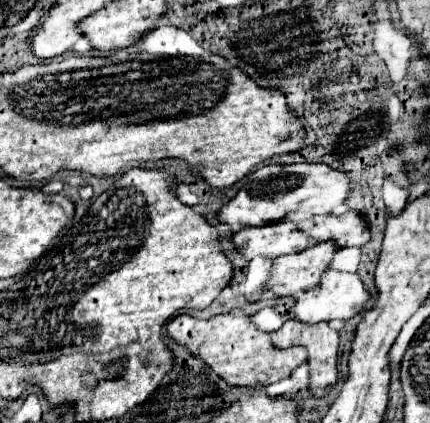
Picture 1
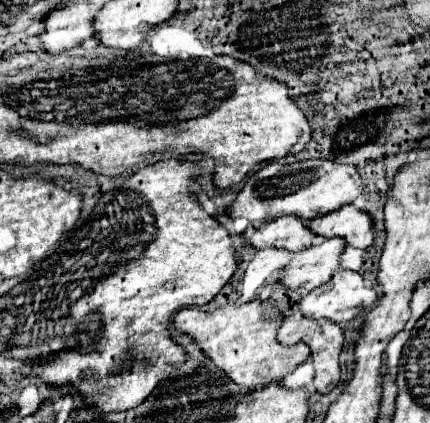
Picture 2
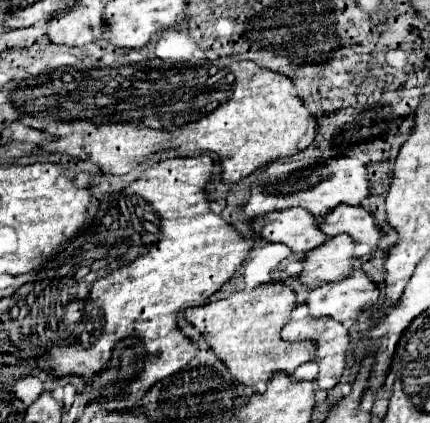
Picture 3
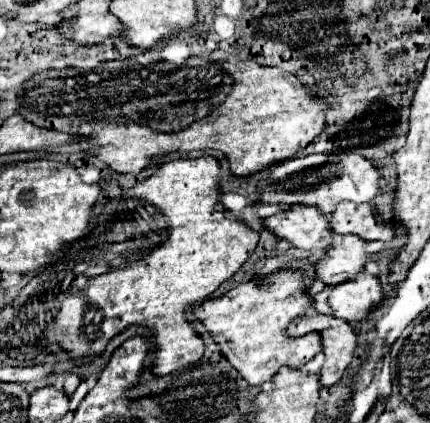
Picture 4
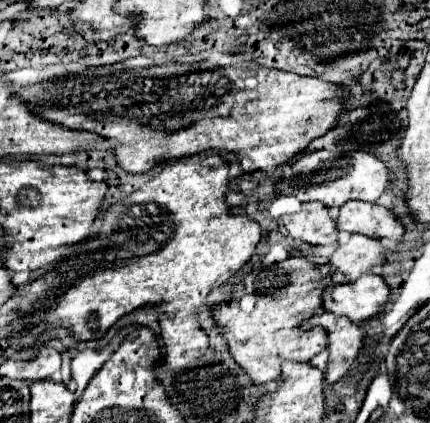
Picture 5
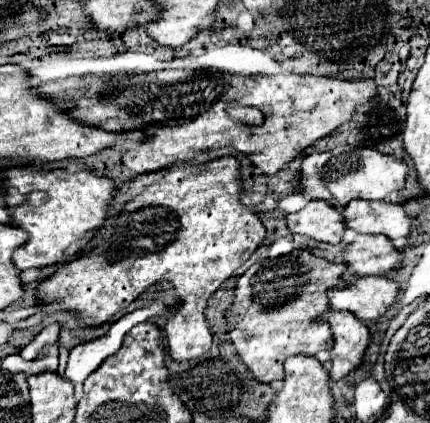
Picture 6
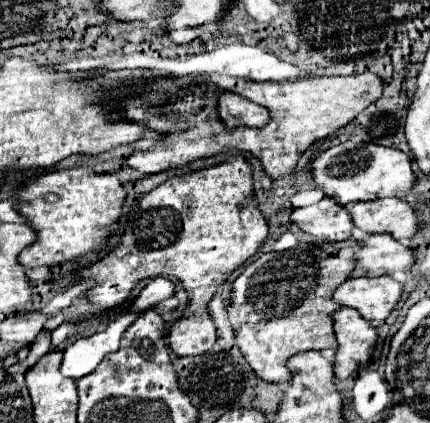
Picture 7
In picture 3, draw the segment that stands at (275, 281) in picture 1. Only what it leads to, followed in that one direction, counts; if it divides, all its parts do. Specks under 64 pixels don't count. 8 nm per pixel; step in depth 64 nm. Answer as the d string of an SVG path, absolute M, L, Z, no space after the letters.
M334 236L326 244L318 246L316 250L306 254L304 268L300 272L300 278L304 284L314 288L316 284L328 284L342 280L348 276L348 272L354 270L354 248L356 242L352 236Z

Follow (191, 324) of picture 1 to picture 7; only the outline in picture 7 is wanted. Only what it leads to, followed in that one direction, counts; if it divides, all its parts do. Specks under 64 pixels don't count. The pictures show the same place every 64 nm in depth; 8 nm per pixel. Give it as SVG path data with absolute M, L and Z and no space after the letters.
M312 244L302 246L302 266L298 268L300 270L288 270L288 266L282 266L280 302L268 302L262 298L262 310L280 312L280 316L264 316L264 312L256 312L256 308L248 308L248 304L244 304L244 308L236 308L236 312L228 312L242 356L262 380L276 384L286 384L290 380L286 360L290 360L294 354L324 348L336 350L332 316L340 306L332 300L332 292L352 274L356 260L342 260L340 256L326 254L322 248Z

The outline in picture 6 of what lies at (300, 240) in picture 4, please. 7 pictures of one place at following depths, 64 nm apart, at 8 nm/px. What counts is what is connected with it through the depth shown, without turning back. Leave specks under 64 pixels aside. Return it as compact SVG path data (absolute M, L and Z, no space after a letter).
M312 200L300 212L288 214L288 228L296 234L306 234L318 242L338 244L346 232L342 214L324 200Z

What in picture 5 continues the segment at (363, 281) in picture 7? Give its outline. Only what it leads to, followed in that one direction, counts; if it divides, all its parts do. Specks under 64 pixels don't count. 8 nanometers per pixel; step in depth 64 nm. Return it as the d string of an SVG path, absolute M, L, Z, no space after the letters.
M364 274L356 282L330 286L322 294L322 306L336 316L364 322L378 316L390 298L390 286L378 274Z

